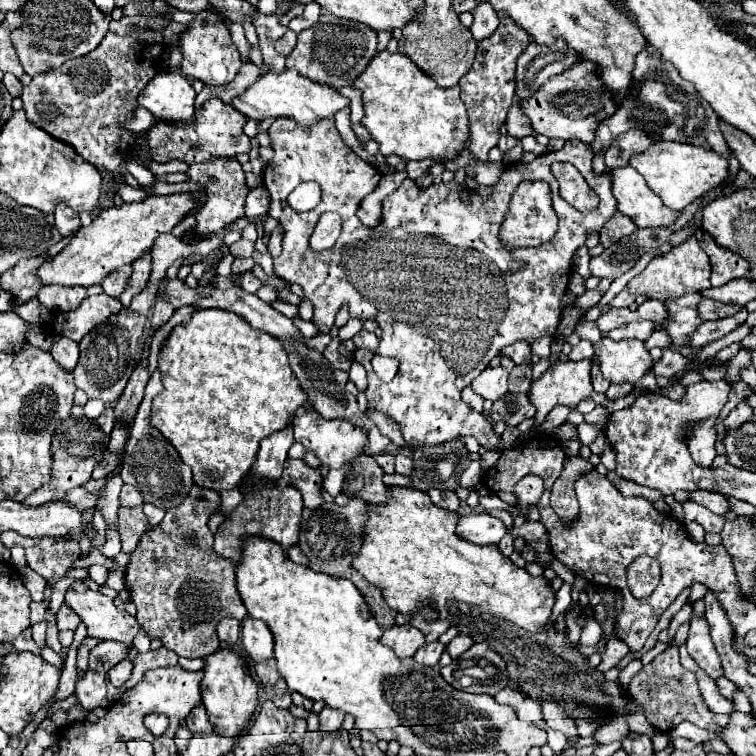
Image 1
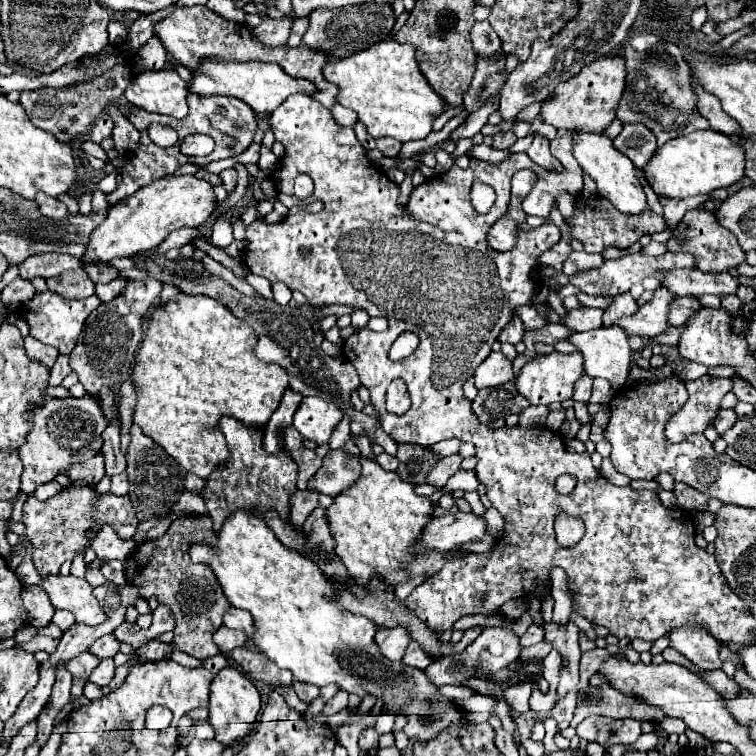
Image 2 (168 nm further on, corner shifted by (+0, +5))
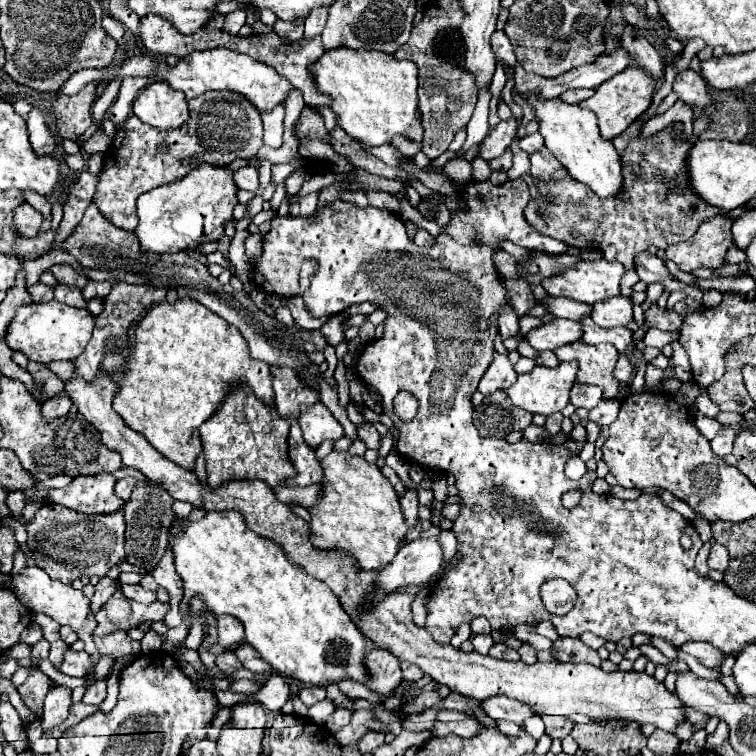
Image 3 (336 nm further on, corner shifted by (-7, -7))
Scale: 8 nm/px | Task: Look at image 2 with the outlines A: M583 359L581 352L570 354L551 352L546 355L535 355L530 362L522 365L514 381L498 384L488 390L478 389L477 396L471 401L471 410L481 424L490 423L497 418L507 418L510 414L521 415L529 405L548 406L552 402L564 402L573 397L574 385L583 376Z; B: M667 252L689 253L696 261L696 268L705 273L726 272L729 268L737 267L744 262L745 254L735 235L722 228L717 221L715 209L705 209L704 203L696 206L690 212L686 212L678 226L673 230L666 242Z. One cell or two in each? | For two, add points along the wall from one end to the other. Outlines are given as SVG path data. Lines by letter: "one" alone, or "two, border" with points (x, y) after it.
A: two, border (514, 381), (514, 387), (530, 404)
B: one

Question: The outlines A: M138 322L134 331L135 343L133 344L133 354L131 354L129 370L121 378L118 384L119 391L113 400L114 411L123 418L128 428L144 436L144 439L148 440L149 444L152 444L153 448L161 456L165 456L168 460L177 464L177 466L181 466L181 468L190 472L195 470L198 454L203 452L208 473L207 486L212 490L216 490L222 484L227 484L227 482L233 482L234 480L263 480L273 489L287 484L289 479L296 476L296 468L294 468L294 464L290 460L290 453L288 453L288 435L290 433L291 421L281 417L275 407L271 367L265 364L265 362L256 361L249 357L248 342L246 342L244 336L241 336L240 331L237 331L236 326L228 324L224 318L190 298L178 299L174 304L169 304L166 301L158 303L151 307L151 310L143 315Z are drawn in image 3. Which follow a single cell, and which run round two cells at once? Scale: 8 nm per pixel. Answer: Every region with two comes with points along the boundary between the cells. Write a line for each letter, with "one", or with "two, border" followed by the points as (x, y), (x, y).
A: two, border (274, 407), (256, 398), (247, 387), (236, 388), (218, 410), (199, 426), (203, 451)

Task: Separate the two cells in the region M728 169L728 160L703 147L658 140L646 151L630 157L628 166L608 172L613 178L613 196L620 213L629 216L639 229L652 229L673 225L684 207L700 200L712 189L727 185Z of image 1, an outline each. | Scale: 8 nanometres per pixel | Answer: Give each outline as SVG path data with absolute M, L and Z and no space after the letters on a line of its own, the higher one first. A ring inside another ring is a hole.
M658 140L648 146L646 151L630 157L628 166L636 169L644 177L649 189L674 211L681 212L684 207L700 200L707 192L729 183L728 160L715 152L689 143Z
M619 167L608 172L613 178L613 196L617 199L618 210L629 216L634 226L639 229L669 227L681 216L680 211L664 205L633 167Z

